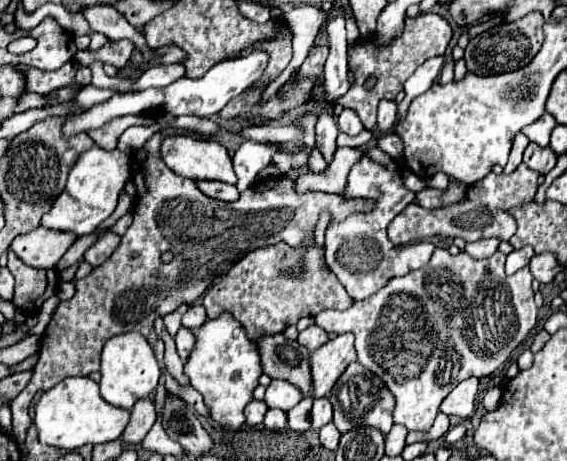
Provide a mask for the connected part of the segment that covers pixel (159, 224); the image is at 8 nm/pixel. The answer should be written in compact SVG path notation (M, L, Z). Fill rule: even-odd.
M154 133L142 149L132 153L132 181L138 189L134 223L126 231L126 237L122 237L118 251L106 263L94 267L86 279L76 281L76 295L58 305L42 335L34 377L18 395L18 403L24 403L24 407L30 407L36 391L46 391L72 375L86 377L98 371L106 339L120 333L142 333L162 363L164 343L152 329L154 319L166 317L182 303L194 303L216 277L228 273L252 249L278 241L300 247L306 237L314 241L316 223L324 209L332 215L330 223L340 223L354 211L370 211L374 207L372 199L346 203L336 193L310 191L298 195L294 181L288 177L268 177L242 191L238 201L222 203L202 195L194 179L174 175L166 167L158 153L162 139L162 133ZM166 251L174 253L170 263L162 263Z

